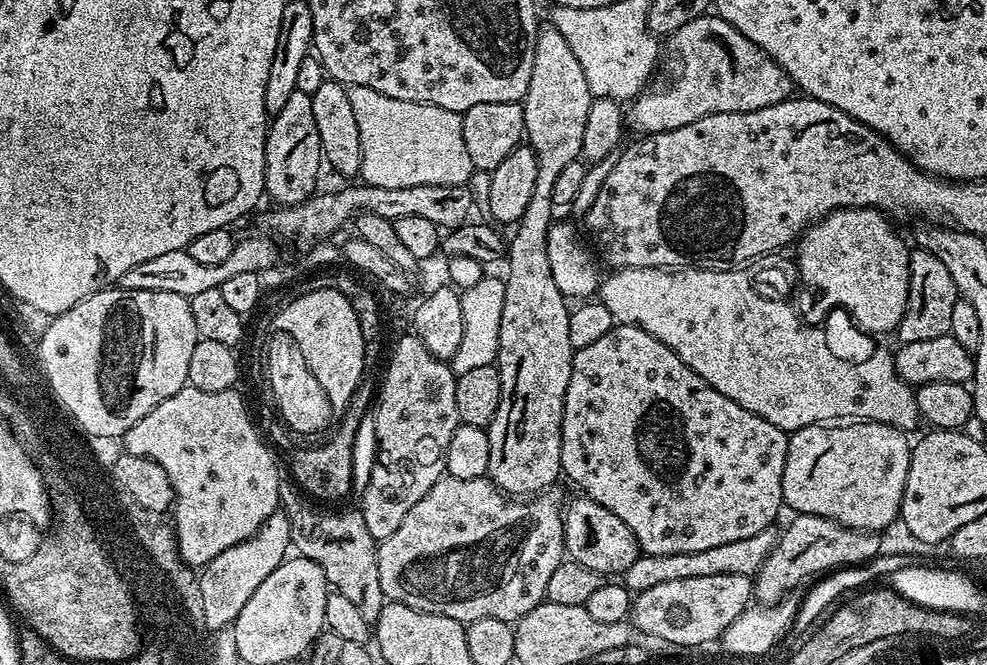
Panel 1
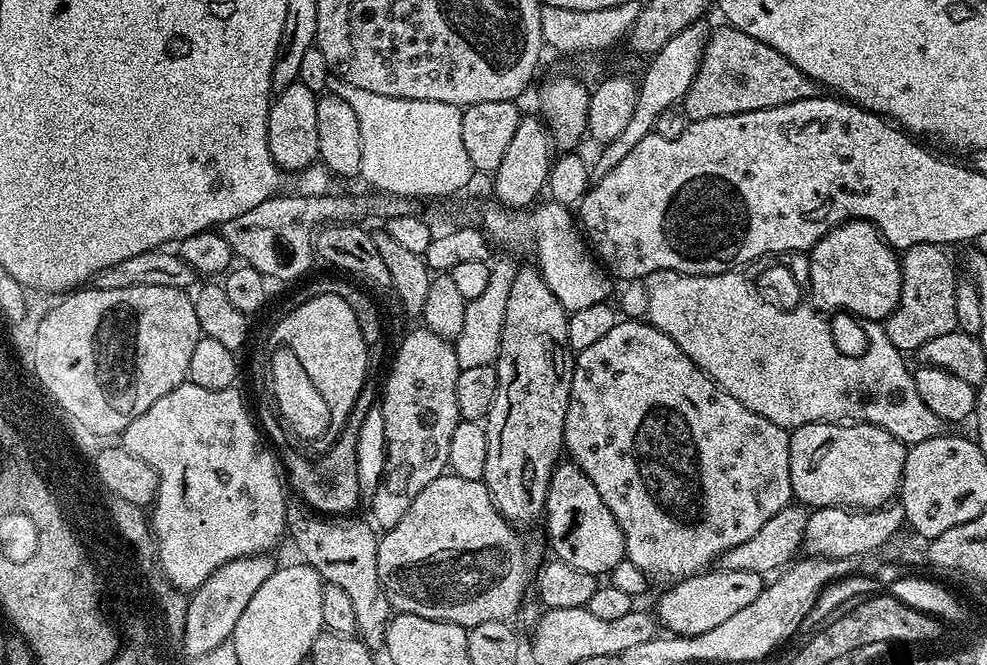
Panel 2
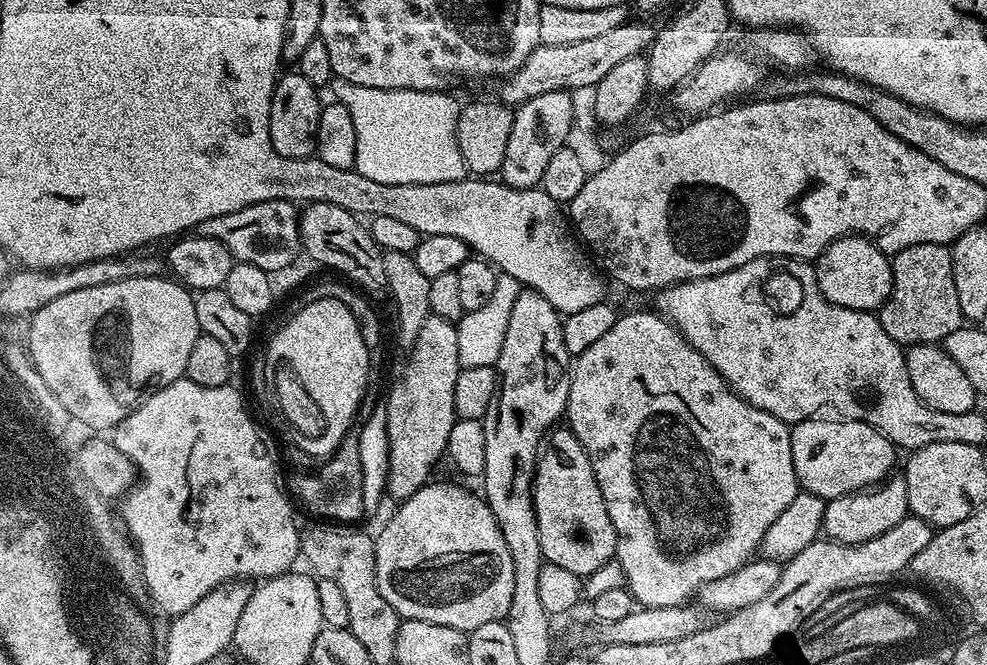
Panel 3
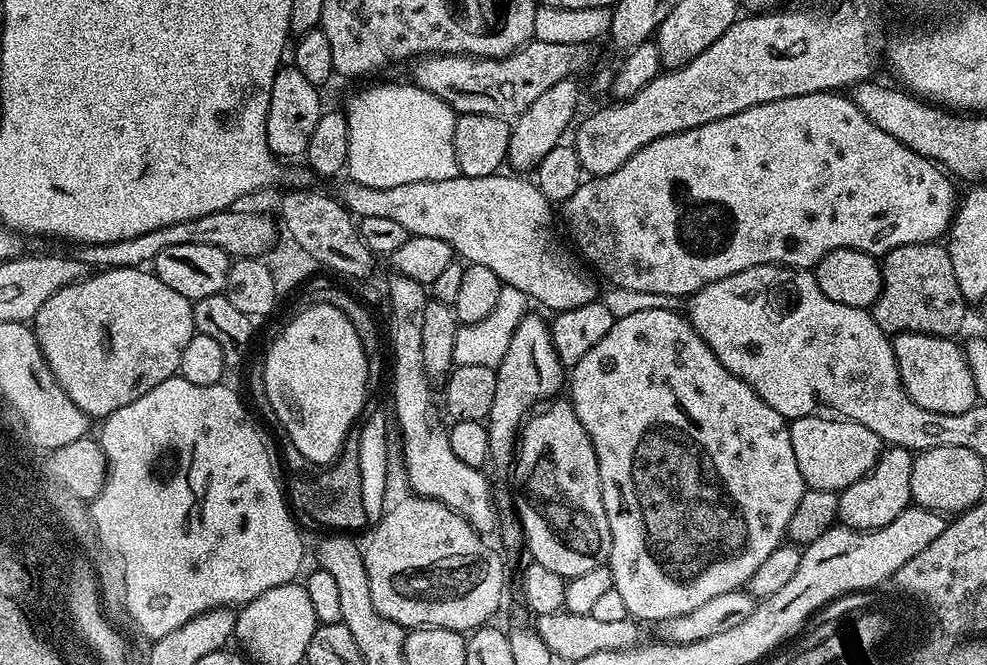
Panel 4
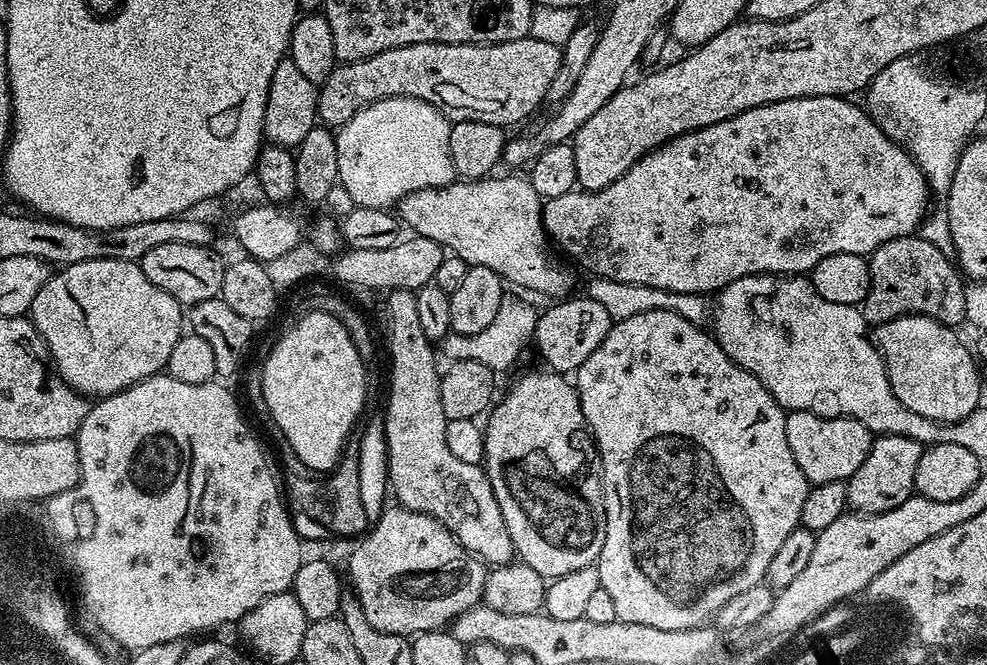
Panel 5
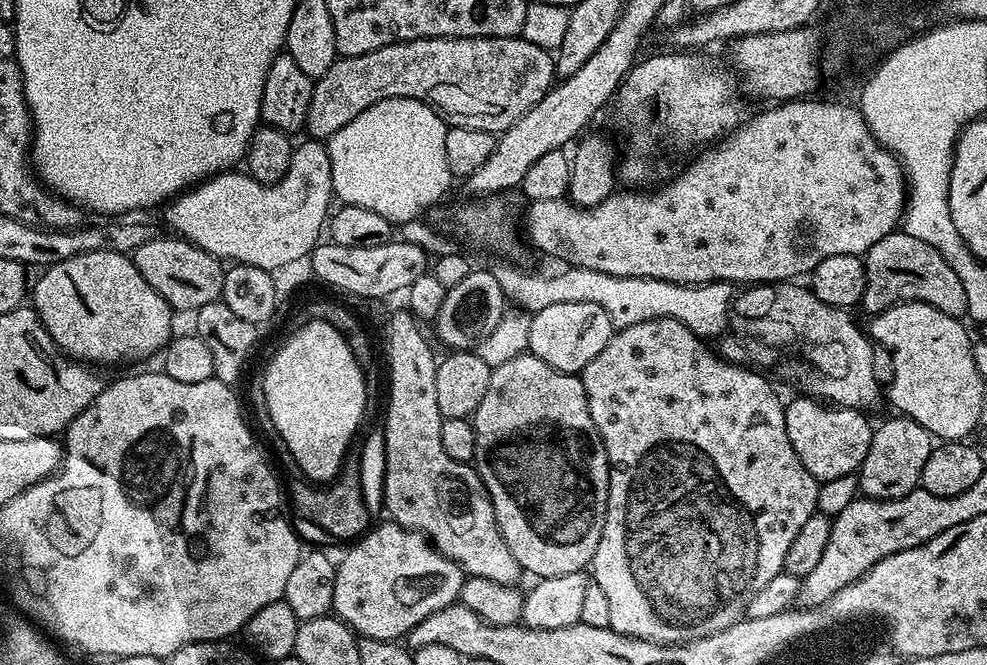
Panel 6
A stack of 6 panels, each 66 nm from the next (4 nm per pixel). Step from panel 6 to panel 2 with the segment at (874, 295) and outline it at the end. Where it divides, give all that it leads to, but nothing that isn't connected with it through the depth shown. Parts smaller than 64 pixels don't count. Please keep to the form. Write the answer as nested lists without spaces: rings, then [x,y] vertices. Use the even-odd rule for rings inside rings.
[[[912,244],[903,249],[900,261],[902,290],[898,306],[883,321],[884,332],[894,342],[894,346],[905,354],[914,354],[926,342],[939,338],[941,334],[957,331],[958,314],[954,311],[954,294],[958,273],[938,244]]]

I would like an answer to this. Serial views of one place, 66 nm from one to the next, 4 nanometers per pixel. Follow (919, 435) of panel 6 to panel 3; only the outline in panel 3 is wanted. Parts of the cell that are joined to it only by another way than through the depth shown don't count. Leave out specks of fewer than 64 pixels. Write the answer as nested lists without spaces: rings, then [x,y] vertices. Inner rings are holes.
[[[892,474],[879,486],[827,501],[824,505],[822,532],[829,540],[837,540],[843,544],[861,544],[870,542],[870,538],[878,538],[878,534],[886,534],[886,530],[898,526],[898,522],[909,515],[906,482],[903,475]]]

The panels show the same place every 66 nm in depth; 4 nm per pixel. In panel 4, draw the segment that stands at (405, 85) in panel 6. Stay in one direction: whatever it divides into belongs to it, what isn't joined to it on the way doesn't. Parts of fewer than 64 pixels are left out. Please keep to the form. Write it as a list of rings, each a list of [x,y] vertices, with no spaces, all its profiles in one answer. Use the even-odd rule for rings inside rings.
[[[535,38],[516,52],[497,60],[483,56],[421,56],[411,65],[416,87],[442,98],[457,114],[490,114],[515,118],[531,106],[550,86],[579,77],[592,64],[593,49],[587,44],[542,42]]]

